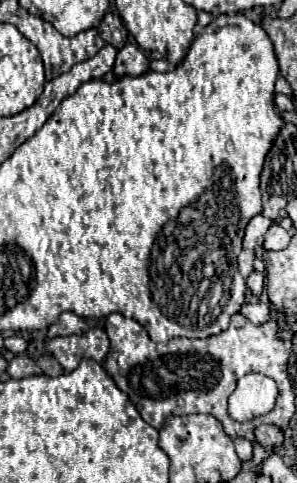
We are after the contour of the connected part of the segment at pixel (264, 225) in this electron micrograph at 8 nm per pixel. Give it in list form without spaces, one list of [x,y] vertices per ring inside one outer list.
[[[264,215],[252,217],[248,227],[246,227],[246,235],[244,235],[244,249],[252,249],[254,251],[262,243],[262,239],[264,239],[266,231],[270,229],[270,225],[272,225],[272,221],[266,219]]]

